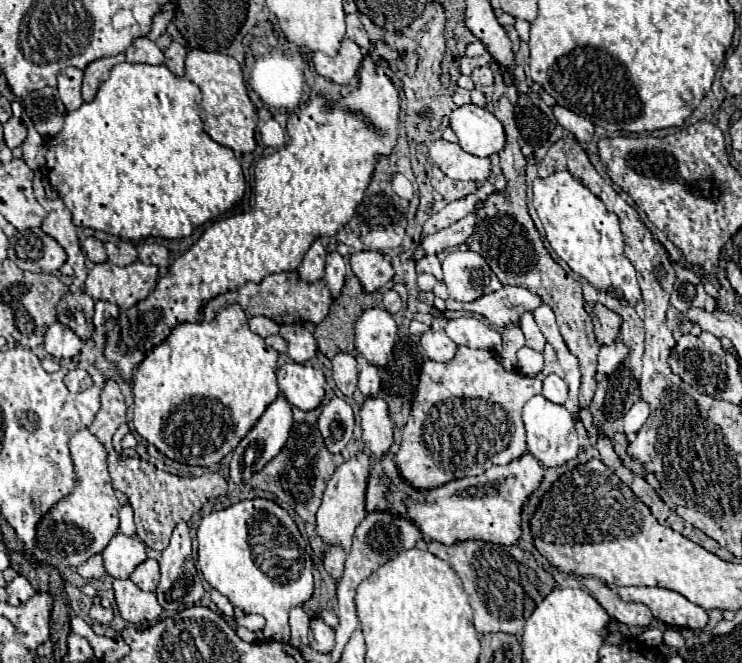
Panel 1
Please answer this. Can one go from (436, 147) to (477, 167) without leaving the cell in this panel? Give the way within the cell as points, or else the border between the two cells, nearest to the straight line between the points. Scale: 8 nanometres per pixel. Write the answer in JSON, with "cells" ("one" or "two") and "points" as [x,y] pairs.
{"cells":"one","points":[[443,153]]}

